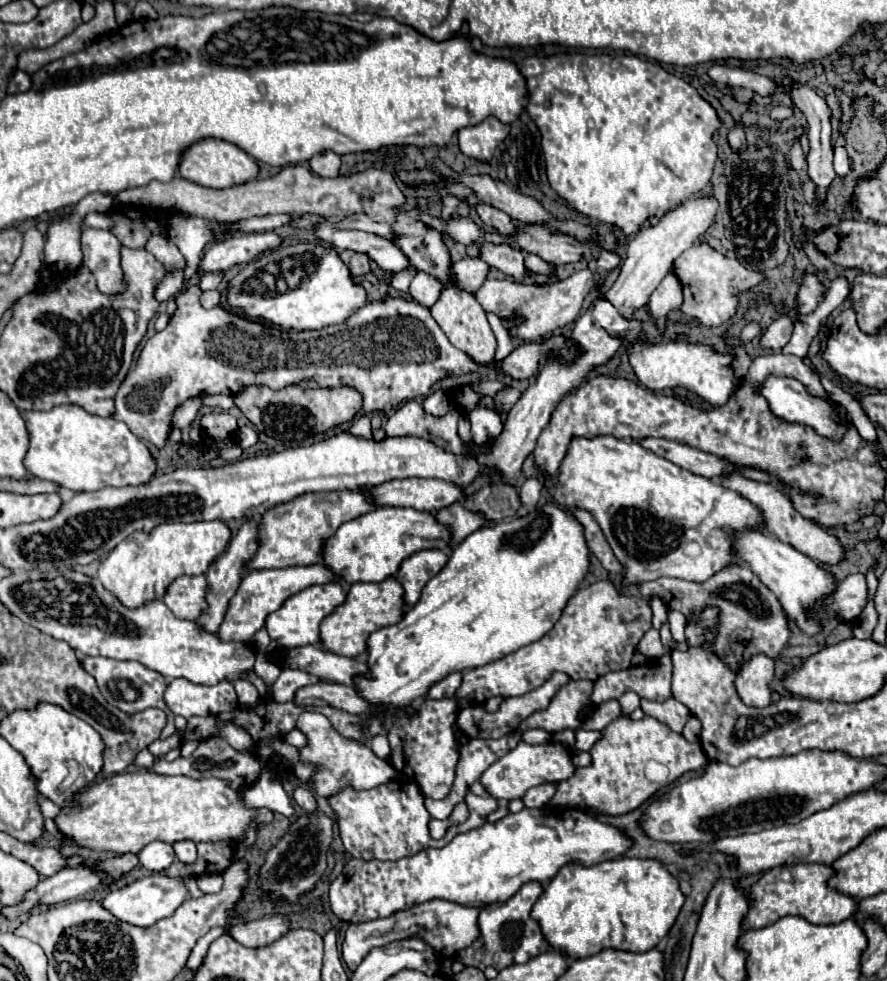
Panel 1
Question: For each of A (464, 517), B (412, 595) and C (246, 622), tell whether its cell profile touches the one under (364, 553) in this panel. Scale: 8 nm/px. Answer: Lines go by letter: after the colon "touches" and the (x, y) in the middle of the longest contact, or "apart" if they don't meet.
A: touches (445, 528)
B: touches (416, 552)
C: touches (330, 570)

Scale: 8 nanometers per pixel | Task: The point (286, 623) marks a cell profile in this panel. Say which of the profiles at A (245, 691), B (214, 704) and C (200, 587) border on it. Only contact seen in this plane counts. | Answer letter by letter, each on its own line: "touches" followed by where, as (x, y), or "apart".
A: apart
B: apart
C: apart

